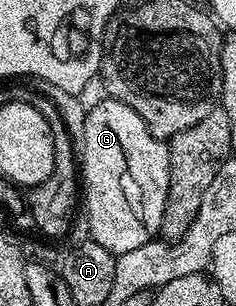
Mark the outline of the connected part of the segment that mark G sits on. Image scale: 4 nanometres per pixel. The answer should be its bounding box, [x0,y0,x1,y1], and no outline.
[80,97,169,255]

